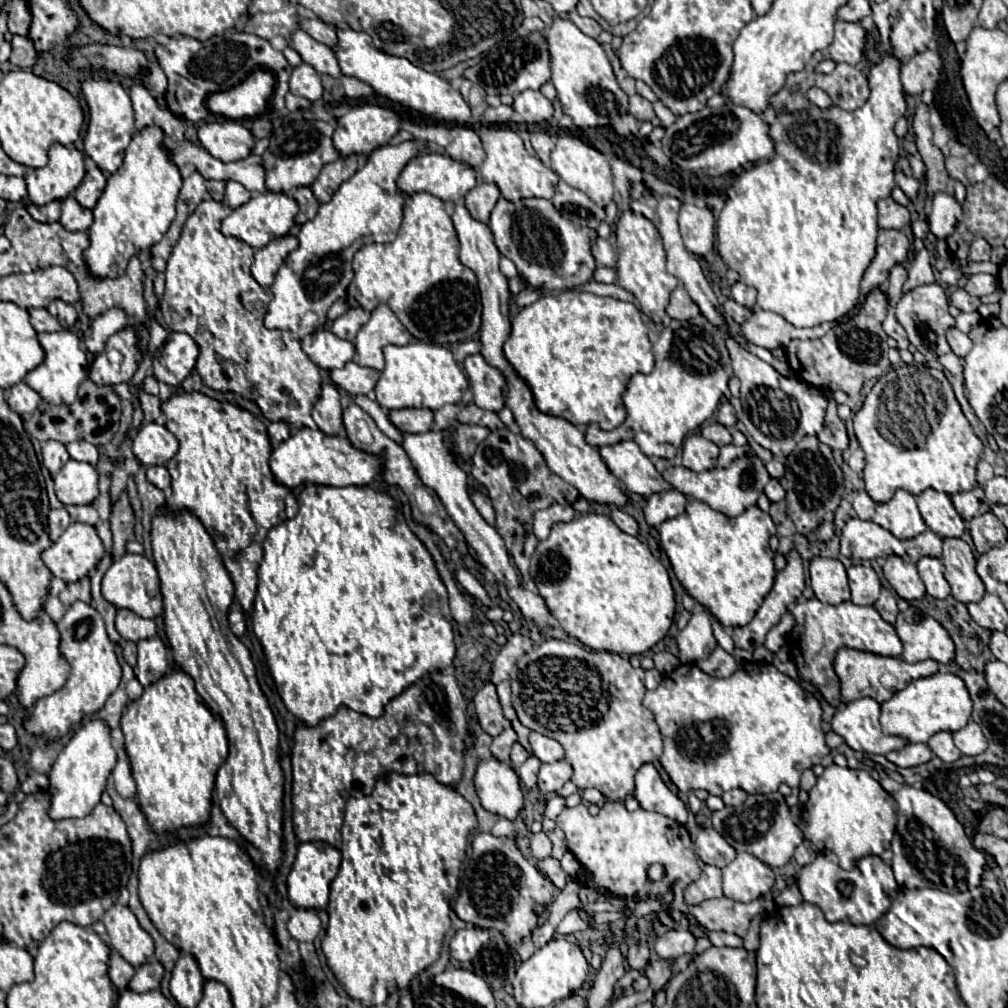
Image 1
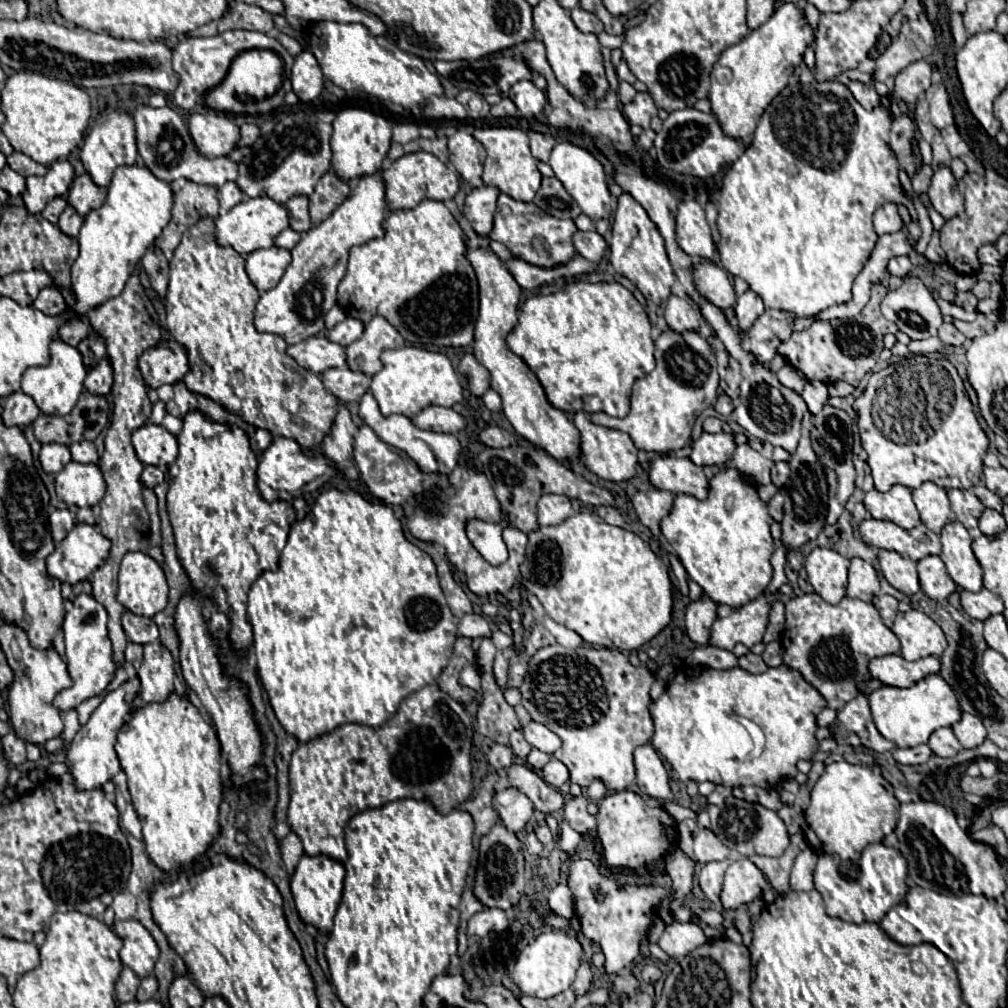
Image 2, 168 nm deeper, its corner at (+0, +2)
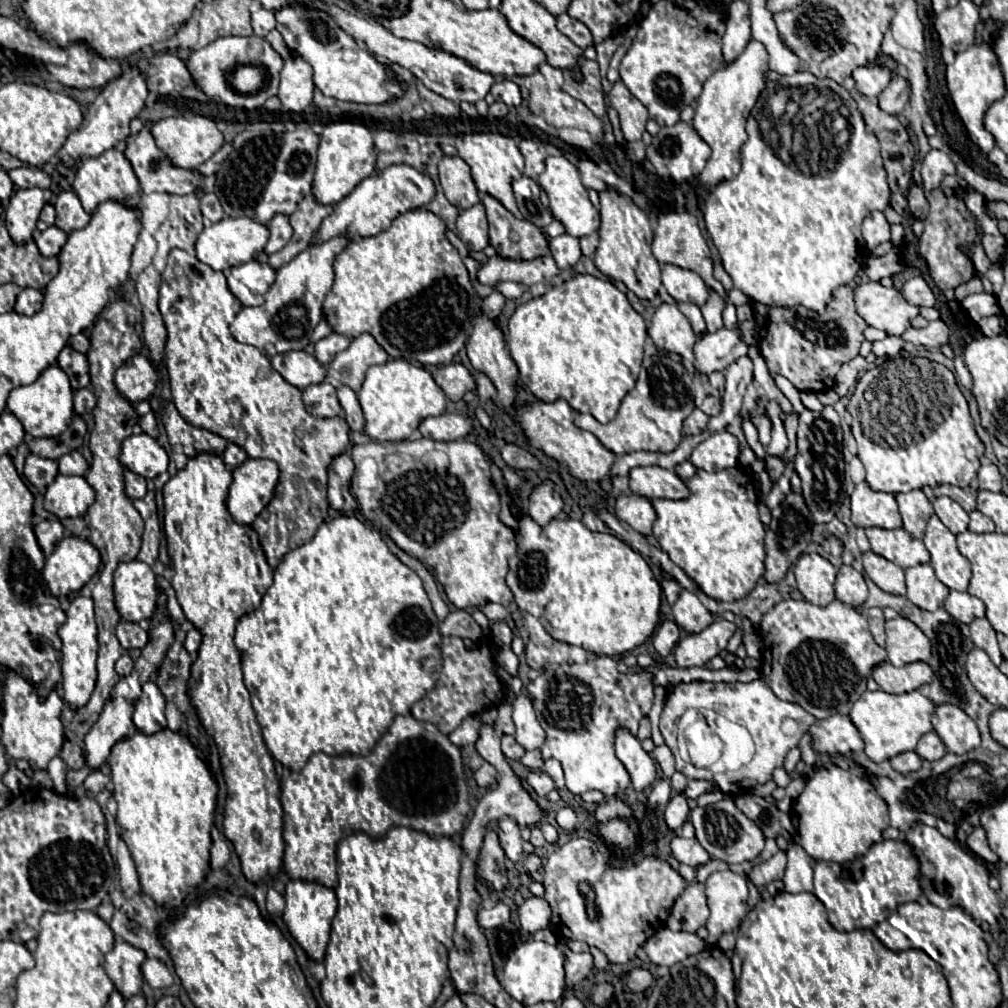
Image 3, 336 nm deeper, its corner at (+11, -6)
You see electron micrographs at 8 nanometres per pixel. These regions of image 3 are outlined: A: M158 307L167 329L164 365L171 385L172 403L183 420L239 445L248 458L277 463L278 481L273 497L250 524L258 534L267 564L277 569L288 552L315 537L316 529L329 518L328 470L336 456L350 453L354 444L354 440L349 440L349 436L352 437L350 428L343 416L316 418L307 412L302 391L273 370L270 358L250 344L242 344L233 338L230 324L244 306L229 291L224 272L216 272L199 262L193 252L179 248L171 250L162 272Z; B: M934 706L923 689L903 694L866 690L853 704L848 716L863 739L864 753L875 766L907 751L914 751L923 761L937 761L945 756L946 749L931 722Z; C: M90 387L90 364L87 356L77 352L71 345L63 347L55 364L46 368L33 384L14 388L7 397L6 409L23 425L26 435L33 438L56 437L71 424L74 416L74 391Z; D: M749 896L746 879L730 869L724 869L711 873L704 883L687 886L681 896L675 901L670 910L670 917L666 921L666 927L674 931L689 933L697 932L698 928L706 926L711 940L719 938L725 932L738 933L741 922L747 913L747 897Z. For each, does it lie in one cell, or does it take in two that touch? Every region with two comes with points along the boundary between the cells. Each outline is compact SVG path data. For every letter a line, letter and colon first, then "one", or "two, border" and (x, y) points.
A: one
B: two, border (933, 731), (927, 731), (918, 740), (914, 751)
C: two, border (56, 363), (68, 378), (73, 391)
D: two, border (704, 883), (704, 895), (709, 911), (706, 925)

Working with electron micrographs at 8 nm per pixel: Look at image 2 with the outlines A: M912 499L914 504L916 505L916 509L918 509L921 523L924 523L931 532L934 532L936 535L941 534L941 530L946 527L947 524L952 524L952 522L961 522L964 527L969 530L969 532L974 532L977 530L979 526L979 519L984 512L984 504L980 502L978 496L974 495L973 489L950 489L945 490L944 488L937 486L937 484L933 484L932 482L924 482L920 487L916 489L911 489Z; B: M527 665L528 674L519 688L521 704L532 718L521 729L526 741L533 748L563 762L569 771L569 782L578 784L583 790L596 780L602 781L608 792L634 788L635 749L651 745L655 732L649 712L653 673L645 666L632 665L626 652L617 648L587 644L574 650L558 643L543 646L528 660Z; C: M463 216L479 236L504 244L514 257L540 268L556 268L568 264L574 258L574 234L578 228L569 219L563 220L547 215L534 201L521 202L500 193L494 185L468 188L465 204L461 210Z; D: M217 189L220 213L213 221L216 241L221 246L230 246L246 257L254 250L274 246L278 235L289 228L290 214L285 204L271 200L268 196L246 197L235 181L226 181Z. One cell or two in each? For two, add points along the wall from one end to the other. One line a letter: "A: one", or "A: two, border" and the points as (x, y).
A: two, border (947, 491), (951, 511), (957, 520)
B: two, border (532, 721), (536, 720), (543, 723), (561, 740), (561, 746), (553, 756)
C: two, border (500, 193), (497, 196), (489, 236)
D: two, border (247, 198), (242, 199), (230, 209), (220, 210)

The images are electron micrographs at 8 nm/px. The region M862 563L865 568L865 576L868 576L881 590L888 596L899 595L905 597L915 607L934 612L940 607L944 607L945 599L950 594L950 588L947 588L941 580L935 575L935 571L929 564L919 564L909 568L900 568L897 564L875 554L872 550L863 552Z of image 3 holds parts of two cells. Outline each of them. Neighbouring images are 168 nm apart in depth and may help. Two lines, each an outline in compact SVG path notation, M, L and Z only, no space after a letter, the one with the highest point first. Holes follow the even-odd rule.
M872 550L862 554L865 576L873 580L888 596L899 595L904 597L906 593L904 568L900 568L897 564L887 560L887 558L875 554Z
M919 564L906 568L904 578L906 584L904 597L915 607L930 612L944 607L950 588L937 578L931 565Z

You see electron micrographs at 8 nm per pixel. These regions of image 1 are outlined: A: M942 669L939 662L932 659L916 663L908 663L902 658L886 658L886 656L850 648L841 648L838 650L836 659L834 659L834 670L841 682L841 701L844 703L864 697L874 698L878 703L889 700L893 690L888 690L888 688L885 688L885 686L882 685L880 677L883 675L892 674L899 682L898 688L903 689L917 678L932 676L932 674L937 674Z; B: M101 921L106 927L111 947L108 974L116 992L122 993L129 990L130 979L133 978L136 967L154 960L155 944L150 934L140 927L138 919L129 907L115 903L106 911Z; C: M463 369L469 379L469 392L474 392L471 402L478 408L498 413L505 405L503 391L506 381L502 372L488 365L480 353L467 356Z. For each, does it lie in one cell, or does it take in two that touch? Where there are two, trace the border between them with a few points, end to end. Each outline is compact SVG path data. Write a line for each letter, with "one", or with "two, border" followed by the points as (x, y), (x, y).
A: one
B: two, border (111, 949), (113, 948), (134, 969)
C: one

